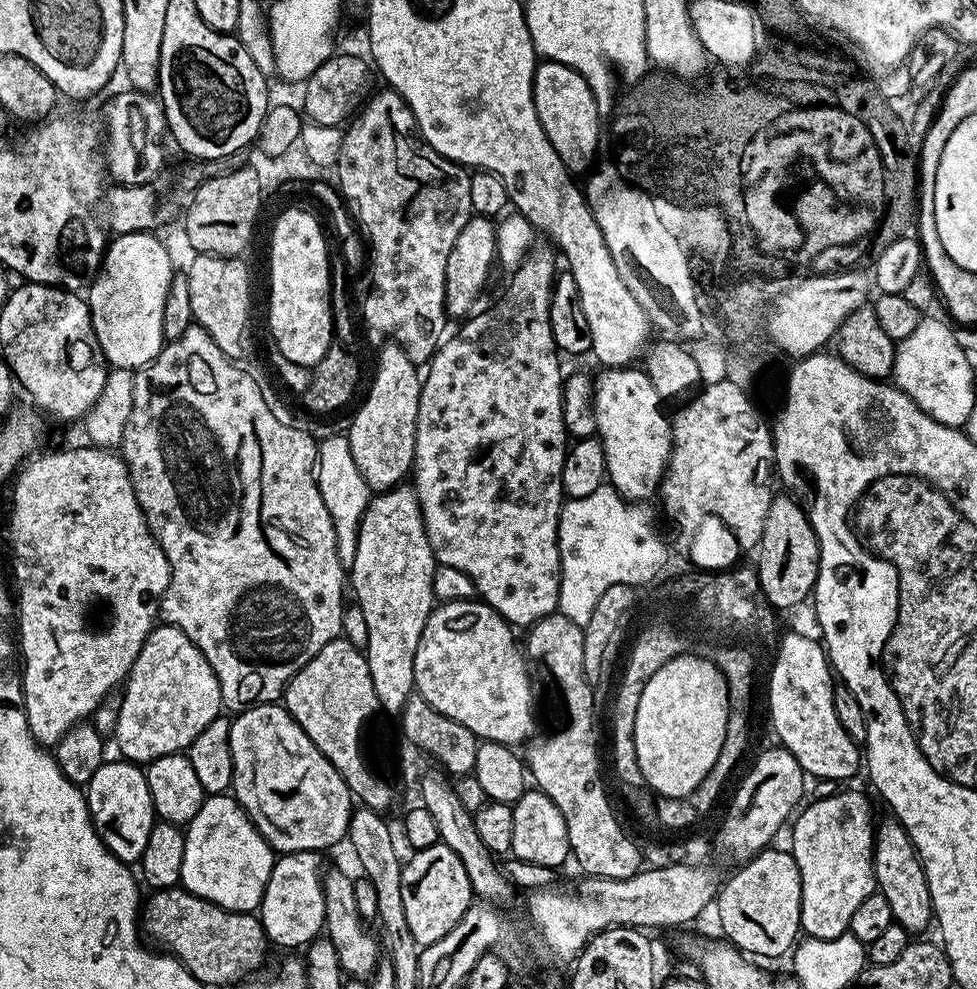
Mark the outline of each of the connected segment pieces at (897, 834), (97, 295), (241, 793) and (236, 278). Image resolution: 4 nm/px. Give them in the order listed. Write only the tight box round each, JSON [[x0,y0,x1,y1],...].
[[872,818,934,934],[86,232,174,370],[230,703,354,854],[186,256,252,358]]

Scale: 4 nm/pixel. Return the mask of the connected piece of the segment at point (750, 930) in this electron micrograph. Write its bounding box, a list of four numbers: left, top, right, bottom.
[714,846,802,958]

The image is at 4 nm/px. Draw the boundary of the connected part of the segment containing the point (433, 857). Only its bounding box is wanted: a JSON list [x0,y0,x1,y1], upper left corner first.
[400,843,474,946]

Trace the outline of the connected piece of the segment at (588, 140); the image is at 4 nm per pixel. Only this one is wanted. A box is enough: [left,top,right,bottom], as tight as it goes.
[534,59,602,173]

